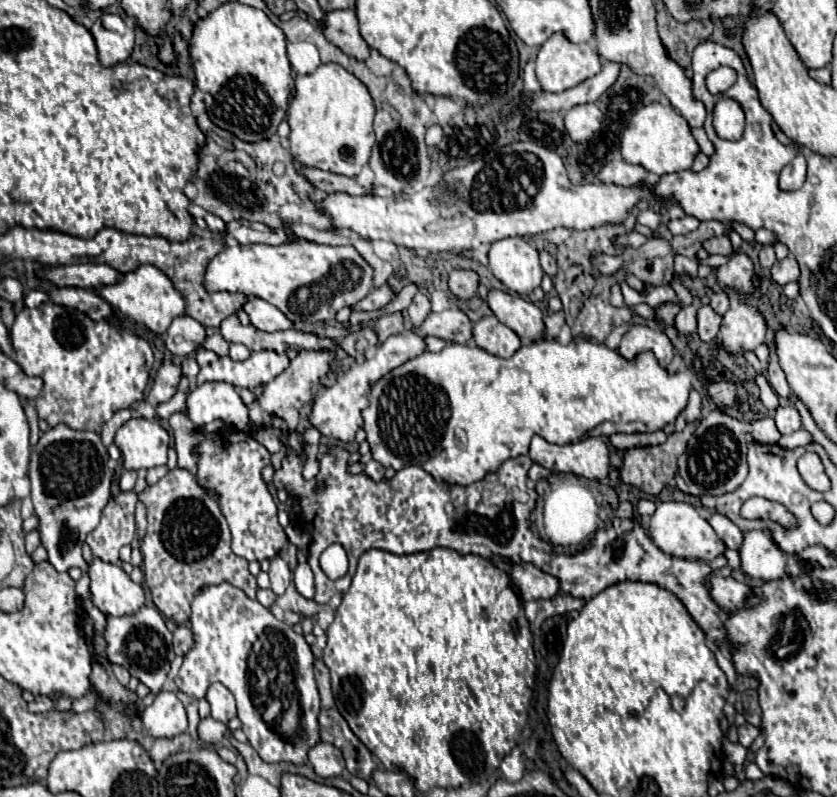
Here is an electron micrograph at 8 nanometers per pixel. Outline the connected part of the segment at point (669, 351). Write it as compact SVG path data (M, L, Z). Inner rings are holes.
M632 324L622 336L618 352L626 360L634 360L638 354L652 352L662 368L666 368L674 356L674 346L662 330L650 328L646 324Z

